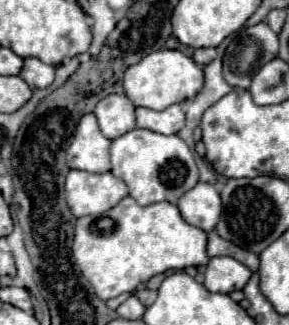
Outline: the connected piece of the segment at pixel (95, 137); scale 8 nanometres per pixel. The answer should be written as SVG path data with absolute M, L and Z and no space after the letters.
M93 113L81 117L73 143L67 149L67 163L71 169L83 169L89 173L107 173L111 171L109 161L111 141L103 137L97 119Z

